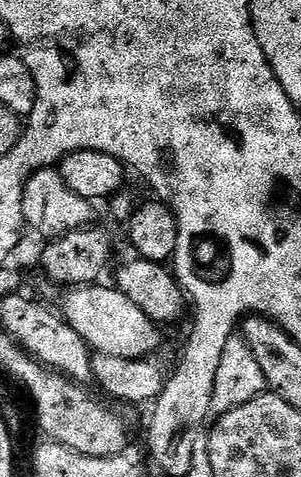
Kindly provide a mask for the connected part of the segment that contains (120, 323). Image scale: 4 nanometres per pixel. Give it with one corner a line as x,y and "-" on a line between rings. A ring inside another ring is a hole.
94,283
70,288
66,293
69,294
65,297
63,317
82,336
94,354
115,356
119,359
142,360
152,358
157,353
155,351
161,345
162,330
156,321
143,315
143,311
139,311
139,307
135,307
135,303
131,303
131,299
127,299
127,295
123,295
120,289
116,287
108,289
105,283

